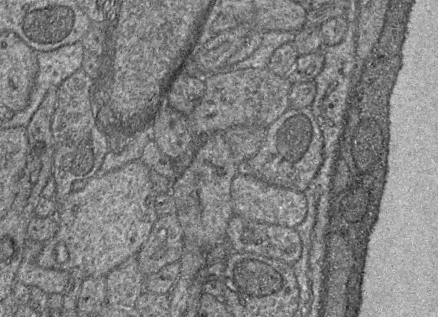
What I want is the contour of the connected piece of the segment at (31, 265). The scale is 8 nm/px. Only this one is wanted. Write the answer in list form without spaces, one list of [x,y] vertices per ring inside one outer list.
[[[27,239],[22,261],[17,270],[17,280],[27,286],[36,286],[46,292],[62,294],[68,284],[70,272],[43,268],[36,262],[44,242]]]

